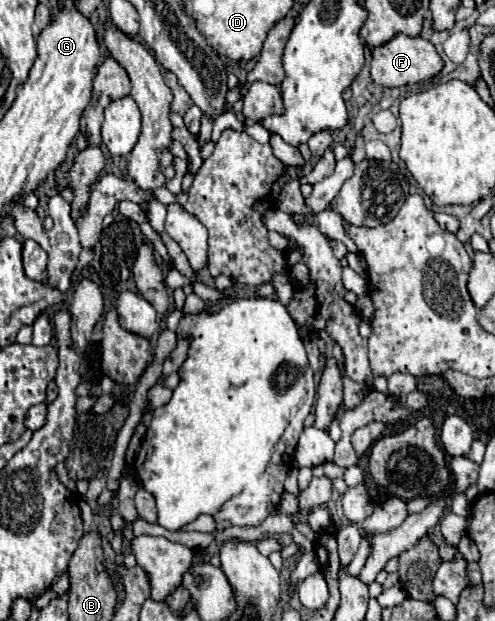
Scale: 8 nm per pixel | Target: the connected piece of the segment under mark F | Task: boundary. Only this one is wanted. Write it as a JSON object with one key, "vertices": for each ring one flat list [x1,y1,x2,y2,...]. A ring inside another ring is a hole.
{"vertices":[[403,33,395,35,391,41,375,47,371,51,373,59,371,59,371,77,377,85,381,87,403,87,403,85,411,85,411,83,419,83,425,79,431,79,433,75,437,75,443,67,441,57,437,55,435,47,421,39,421,37,407,37]]}

